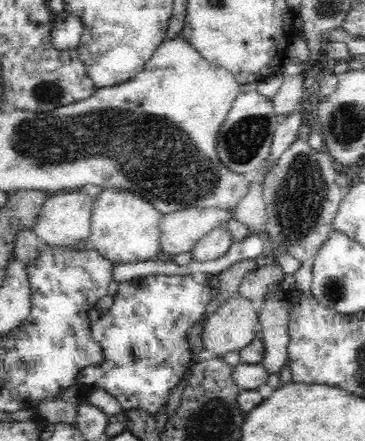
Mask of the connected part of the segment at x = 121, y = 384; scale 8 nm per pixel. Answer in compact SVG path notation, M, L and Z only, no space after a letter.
M155 273L118 284L113 305L101 312L100 319L91 321L91 336L103 347L103 364L87 366L75 377L75 386L79 386L80 396L86 397L87 393L103 388L118 400L123 411L141 409L153 417L160 408L166 406L171 388L179 384L185 368L191 366L191 348L187 344L185 332L195 322L205 318L203 314L211 300L211 290L203 284L197 284L189 275L183 278Z

